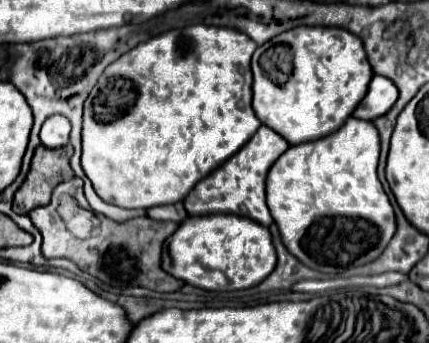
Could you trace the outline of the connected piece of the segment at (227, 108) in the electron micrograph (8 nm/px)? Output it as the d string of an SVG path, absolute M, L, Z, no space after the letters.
M196 24L158 34L110 64L100 78L100 88L130 88L116 90L114 94L118 98L118 92L122 92L122 110L114 110L112 94L110 104L104 102L100 110L94 106L84 108L82 168L96 194L104 202L120 208L148 210L168 202L182 202L196 182L206 178L212 170L222 166L226 158L236 154L260 128L260 120L252 110L250 58L254 50L256 42L252 42L252 38L244 32Z

